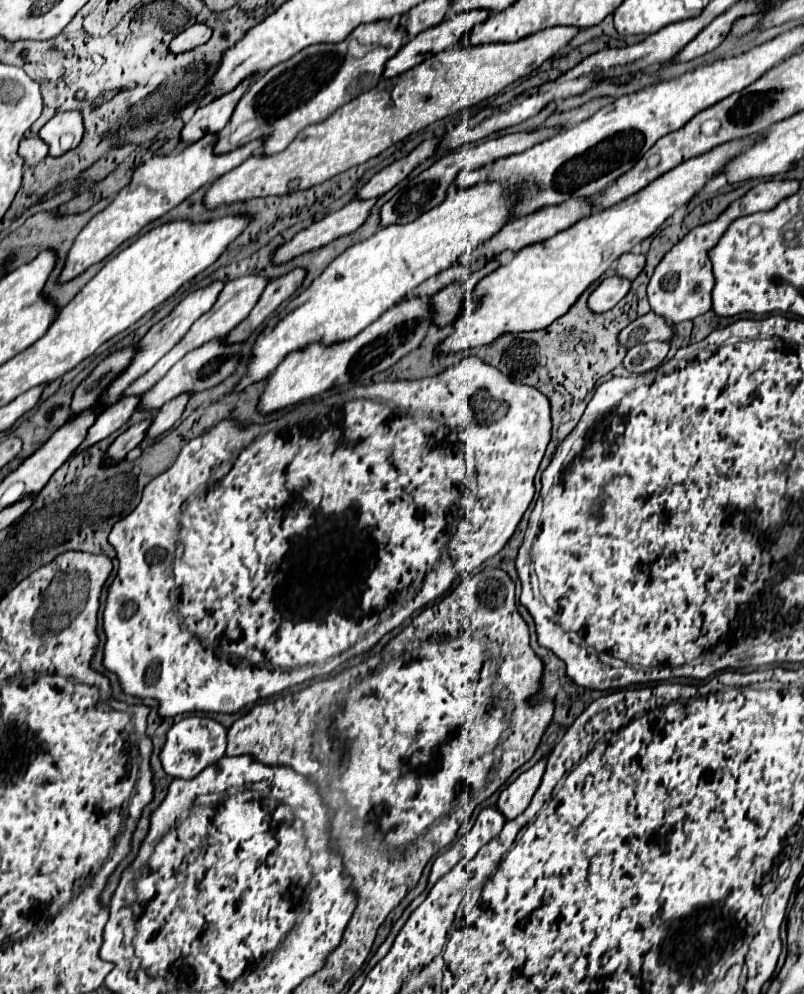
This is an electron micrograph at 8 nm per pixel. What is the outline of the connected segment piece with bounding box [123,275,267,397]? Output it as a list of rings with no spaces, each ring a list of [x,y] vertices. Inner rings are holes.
[[[249,275],[249,277],[239,277],[239,279],[229,281],[229,283],[225,285],[225,289],[221,291],[217,303],[215,303],[201,319],[197,319],[197,323],[193,323],[193,327],[185,333],[185,339],[181,339],[181,343],[177,343],[177,347],[173,347],[173,351],[169,351],[169,355],[165,355],[165,359],[159,359],[159,361],[151,367],[149,373],[145,373],[143,377],[137,377],[137,381],[133,381],[133,385],[129,385],[129,387],[123,391],[123,397],[125,397],[125,395],[143,395],[143,393],[149,391],[183,355],[187,355],[189,351],[193,351],[193,349],[197,349],[197,347],[201,347],[201,345],[205,345],[205,343],[209,343],[209,341],[213,341],[213,339],[219,339],[219,337],[227,335],[233,327],[237,327],[237,325],[249,315],[249,311],[253,309],[253,305],[255,305],[257,299],[261,297],[265,285],[267,285],[267,279],[261,277],[261,275]]]

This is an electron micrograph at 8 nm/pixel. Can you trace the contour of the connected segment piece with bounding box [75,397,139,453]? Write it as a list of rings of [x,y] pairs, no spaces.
[[[125,397],[125,399],[119,399],[115,405],[107,407],[105,411],[101,411],[101,415],[97,415],[97,421],[93,423],[93,427],[87,431],[85,441],[81,443],[81,447],[75,453],[81,453],[81,451],[89,449],[91,445],[107,439],[111,433],[115,433],[137,411],[137,405],[139,405],[139,397]]]

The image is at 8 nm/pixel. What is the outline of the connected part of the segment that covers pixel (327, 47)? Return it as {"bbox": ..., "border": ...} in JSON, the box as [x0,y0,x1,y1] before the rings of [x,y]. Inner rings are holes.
{"bbox":[229,21,405,155],"border":[[[377,21],[377,23],[359,25],[341,43],[321,43],[299,51],[289,61],[271,67],[269,73],[261,75],[257,81],[249,85],[249,89],[243,93],[241,101],[237,103],[231,115],[229,131],[235,133],[237,127],[245,121],[257,121],[257,127],[251,133],[251,141],[259,137],[263,139],[263,155],[273,155],[283,151],[297,137],[301,129],[305,129],[311,123],[319,123],[327,119],[341,105],[373,89],[383,75],[385,63],[401,49],[403,39],[405,39],[405,31],[399,25],[395,23],[391,25],[391,21]],[[351,39],[359,41],[361,45],[377,43],[379,47],[357,61],[347,59],[345,53]]]}

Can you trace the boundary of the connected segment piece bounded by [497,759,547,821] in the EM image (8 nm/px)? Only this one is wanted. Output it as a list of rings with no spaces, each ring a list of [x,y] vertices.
[[[541,759],[539,763],[535,763],[529,771],[521,773],[501,795],[499,795],[499,801],[497,801],[497,809],[501,811],[501,815],[505,815],[505,821],[511,821],[515,819],[517,815],[521,815],[527,805],[531,803],[539,783],[541,783],[541,777],[543,777],[543,771],[545,771],[545,763],[547,759]]]

